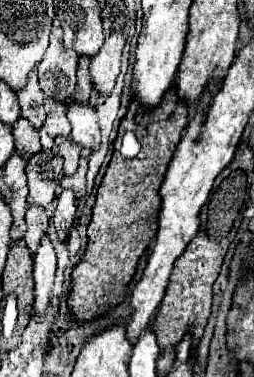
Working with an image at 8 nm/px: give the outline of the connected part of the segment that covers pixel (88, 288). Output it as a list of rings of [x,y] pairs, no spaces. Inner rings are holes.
[[[175,85],[163,95],[161,103],[153,109],[145,109],[137,97],[131,99],[129,109],[119,125],[119,135],[115,139],[115,149],[105,171],[105,177],[97,189],[97,201],[93,207],[93,217],[87,227],[87,253],[73,269],[73,287],[69,295],[69,307],[75,319],[89,321],[105,313],[111,305],[117,305],[125,297],[125,287],[131,281],[137,261],[149,247],[151,237],[157,229],[157,217],[161,209],[161,183],[165,179],[167,165],[173,157],[177,143],[181,141],[181,131],[187,127],[187,101],[183,101]],[[125,131],[133,131],[141,141],[141,151],[133,159],[119,153],[121,137]]]

